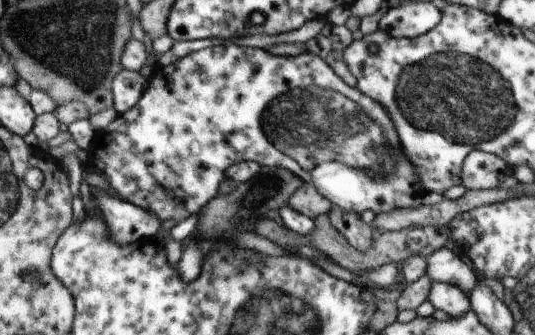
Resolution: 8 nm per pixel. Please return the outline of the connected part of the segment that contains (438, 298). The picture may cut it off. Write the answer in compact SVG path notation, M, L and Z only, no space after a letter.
M442 281L432 282L427 302L434 305L436 310L446 312L452 319L471 308L469 298L463 290L460 290L456 285Z

